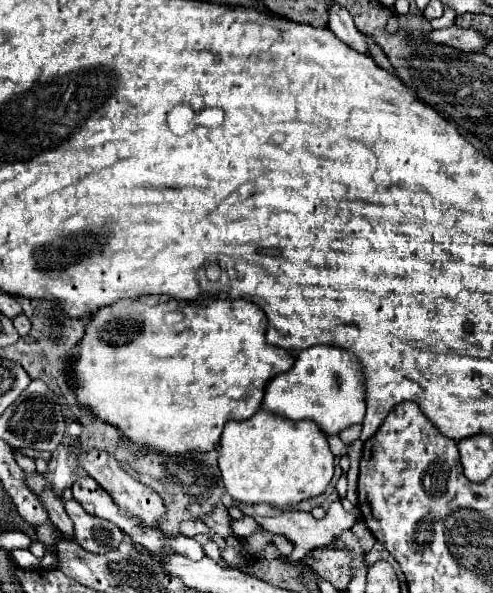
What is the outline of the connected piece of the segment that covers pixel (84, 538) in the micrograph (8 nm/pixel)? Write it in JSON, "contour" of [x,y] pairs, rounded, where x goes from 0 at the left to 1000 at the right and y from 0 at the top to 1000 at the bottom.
{"contour":[[[150,841],[134,845],[134,865],[150,885],[150,912],[183,933],[231,929],[252,909],[231,882],[178,868]]]}

